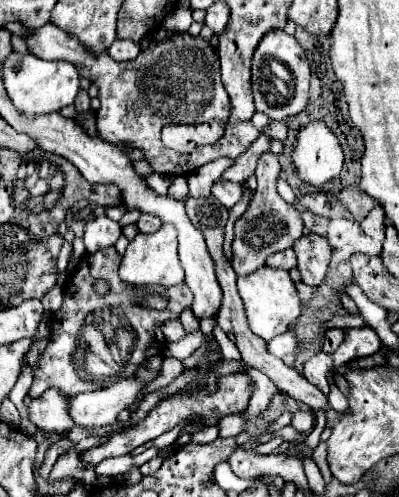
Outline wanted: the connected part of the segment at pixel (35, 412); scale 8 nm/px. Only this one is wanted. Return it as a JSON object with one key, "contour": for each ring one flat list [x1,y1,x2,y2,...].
{"contour":[[54,388,44,392,40,400,32,400,28,406,28,418,30,422,44,432,66,432,74,424,68,420,68,400,60,396]]}

